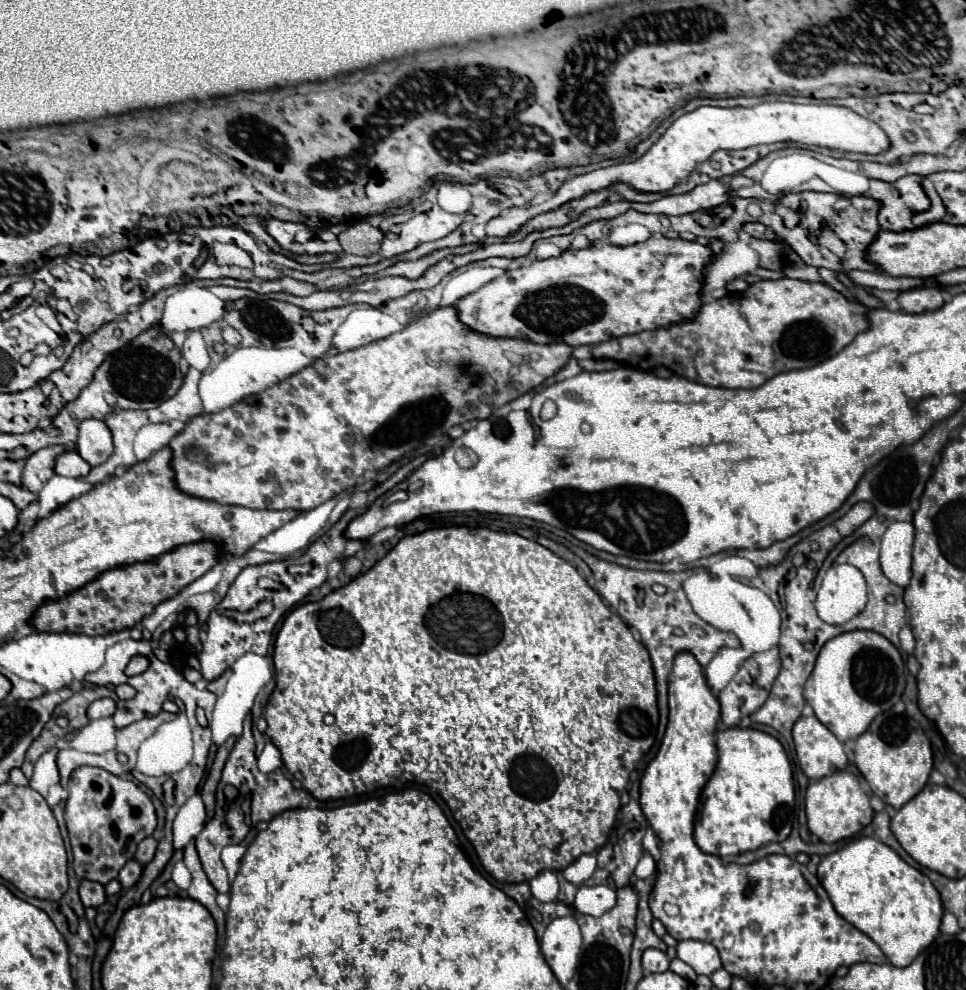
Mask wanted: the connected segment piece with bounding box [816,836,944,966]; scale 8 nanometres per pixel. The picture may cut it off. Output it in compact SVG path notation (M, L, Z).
M856 838L844 848L824 856L816 876L836 912L870 936L894 966L910 964L940 932L944 908L934 884L876 838Z

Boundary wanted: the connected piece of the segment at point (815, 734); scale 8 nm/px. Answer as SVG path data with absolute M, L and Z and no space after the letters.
M800 716L792 728L792 738L800 768L810 780L846 768L848 758L842 742L816 716Z

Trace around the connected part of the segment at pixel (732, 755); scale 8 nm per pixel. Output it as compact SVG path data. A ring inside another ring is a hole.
M728 728L716 734L716 746L718 766L710 782L702 790L700 812L694 826L694 840L698 848L714 856L734 856L788 838L794 818L795 785L792 780L792 766L784 754L782 744L760 730Z

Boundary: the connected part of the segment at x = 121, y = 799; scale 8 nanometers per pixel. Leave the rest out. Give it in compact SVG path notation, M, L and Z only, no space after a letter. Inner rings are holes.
M94 766L76 768L66 790L68 800L64 820L74 856L74 872L78 878L108 884L110 880L118 878L122 866L134 858L138 842L152 836L156 828L154 804L134 782L122 780Z

